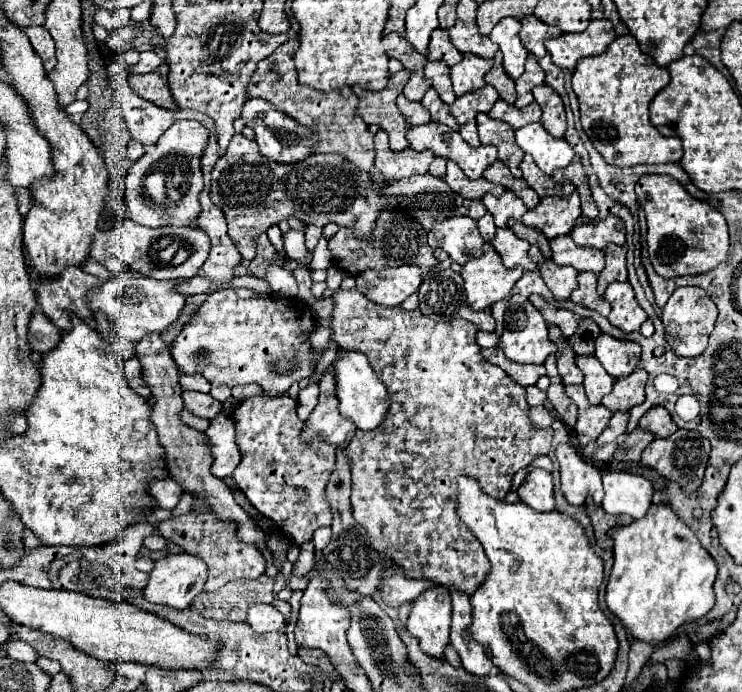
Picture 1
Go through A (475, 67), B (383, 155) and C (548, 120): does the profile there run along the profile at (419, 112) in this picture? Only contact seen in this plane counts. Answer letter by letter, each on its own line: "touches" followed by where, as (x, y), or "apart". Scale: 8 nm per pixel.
A: apart
B: apart
C: apart

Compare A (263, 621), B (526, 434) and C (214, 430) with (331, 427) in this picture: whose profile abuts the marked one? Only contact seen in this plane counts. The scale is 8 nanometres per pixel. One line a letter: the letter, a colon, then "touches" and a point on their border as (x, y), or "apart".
A: apart
B: touches (350, 437)
C: apart

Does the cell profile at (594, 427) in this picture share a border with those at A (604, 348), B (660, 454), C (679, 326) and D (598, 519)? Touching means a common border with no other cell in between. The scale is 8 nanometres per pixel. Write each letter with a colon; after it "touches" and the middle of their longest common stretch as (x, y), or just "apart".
A: apart
B: apart
C: apart
D: apart

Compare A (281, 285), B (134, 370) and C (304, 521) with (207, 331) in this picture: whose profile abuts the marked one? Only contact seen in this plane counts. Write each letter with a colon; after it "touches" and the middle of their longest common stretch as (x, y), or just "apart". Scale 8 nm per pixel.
A: touches (283, 295)
B: apart
C: touches (276, 396)

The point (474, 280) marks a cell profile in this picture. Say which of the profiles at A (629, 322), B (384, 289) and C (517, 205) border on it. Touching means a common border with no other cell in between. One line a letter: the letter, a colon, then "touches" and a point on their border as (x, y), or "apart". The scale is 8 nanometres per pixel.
A: apart
B: apart
C: apart

